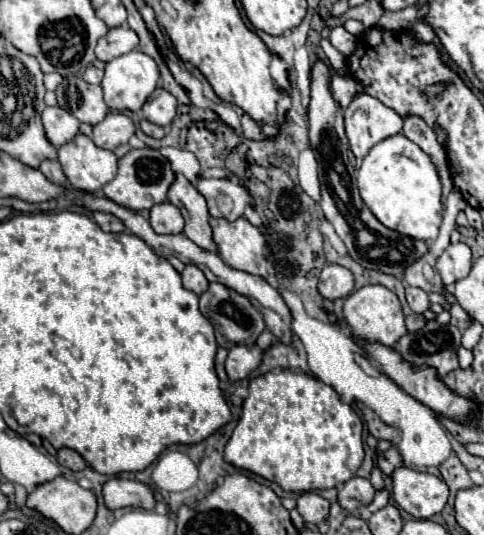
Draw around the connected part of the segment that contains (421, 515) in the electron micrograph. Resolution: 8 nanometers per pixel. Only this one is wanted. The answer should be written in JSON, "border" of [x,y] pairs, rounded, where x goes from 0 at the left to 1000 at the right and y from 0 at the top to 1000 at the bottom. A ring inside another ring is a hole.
{"border":[[[826,873],[810,884],[810,899],[814,936],[855,970],[888,970],[909,959],[926,936],[926,907],[888,884]]]}

